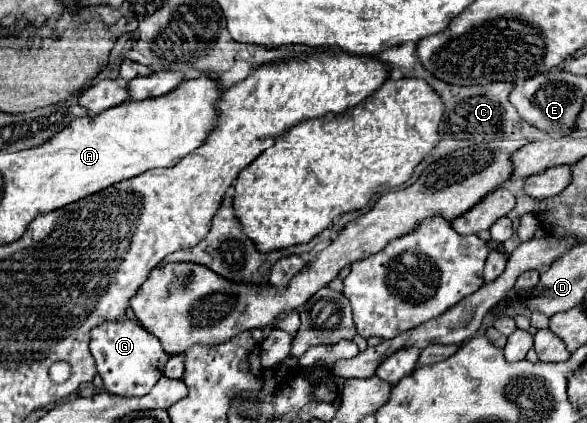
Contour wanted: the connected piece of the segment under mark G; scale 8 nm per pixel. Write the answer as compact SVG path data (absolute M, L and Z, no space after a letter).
M120 320L120 322L106 322L92 330L90 350L98 366L98 374L104 380L104 388L116 396L144 396L152 390L152 386L162 378L164 364L168 360L166 352L160 346L160 340L146 332L134 320Z

